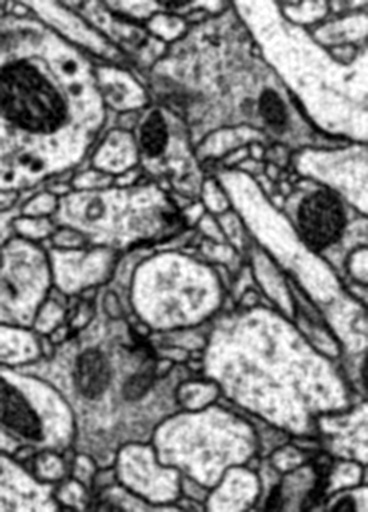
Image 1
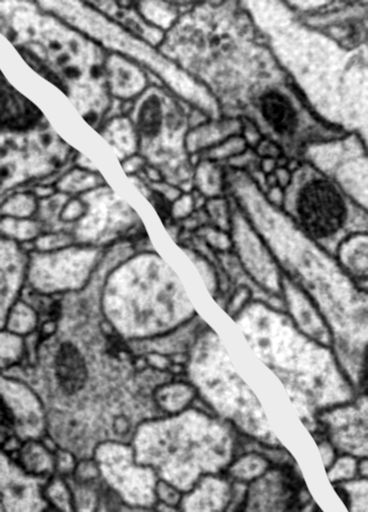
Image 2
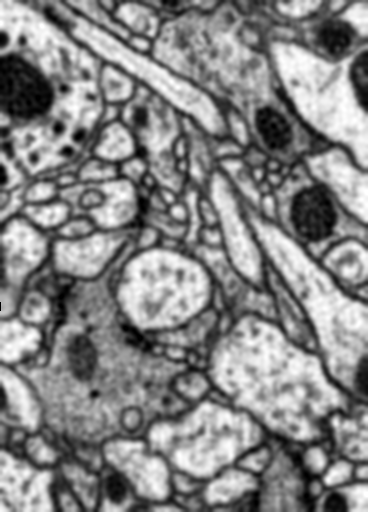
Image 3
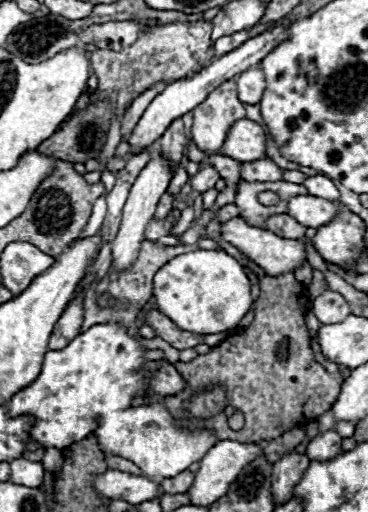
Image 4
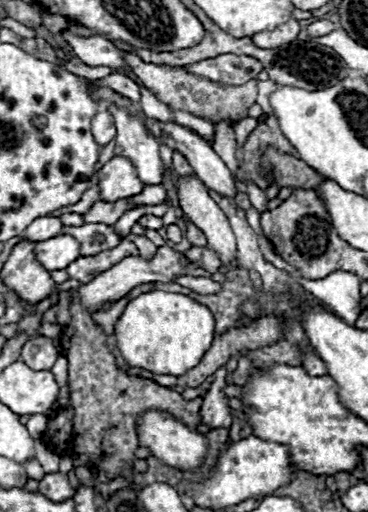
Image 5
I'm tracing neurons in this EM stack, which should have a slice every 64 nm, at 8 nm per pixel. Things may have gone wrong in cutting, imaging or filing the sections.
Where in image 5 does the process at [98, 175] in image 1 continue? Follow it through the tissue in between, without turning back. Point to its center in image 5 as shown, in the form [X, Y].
[108, 213]

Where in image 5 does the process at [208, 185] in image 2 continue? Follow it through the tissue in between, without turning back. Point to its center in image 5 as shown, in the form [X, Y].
[182, 167]

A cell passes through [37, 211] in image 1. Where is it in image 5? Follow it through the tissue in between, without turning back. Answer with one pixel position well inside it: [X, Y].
[43, 229]

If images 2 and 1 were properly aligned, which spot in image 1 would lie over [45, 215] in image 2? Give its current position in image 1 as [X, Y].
[72, 211]

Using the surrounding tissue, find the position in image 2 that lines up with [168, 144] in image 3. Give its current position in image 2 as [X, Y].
[174, 139]

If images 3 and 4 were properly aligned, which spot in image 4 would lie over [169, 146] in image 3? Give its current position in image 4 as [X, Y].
[198, 146]

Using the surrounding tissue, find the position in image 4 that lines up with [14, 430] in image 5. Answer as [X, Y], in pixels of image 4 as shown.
[361, 381]

